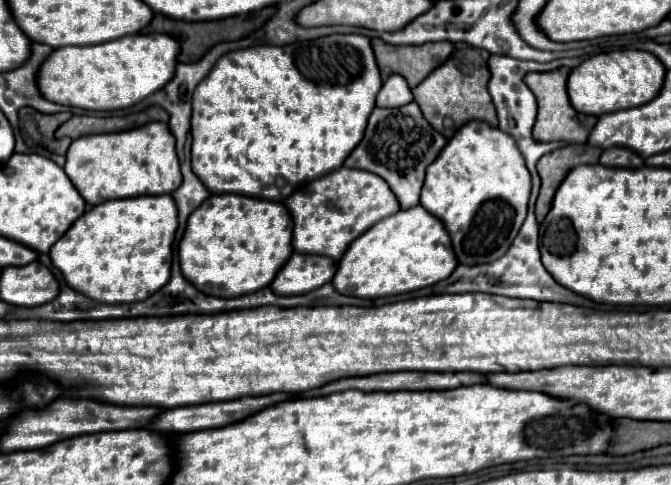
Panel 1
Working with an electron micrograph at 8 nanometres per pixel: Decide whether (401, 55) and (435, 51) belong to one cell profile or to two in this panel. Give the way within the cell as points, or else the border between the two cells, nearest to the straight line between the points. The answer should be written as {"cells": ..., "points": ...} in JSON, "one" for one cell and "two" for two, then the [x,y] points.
{"cells":"one","points":[[418,56]]}

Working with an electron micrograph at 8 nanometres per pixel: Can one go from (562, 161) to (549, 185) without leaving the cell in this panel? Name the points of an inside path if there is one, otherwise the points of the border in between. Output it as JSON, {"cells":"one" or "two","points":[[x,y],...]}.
{"cells":"one","points":[[553,171]]}

